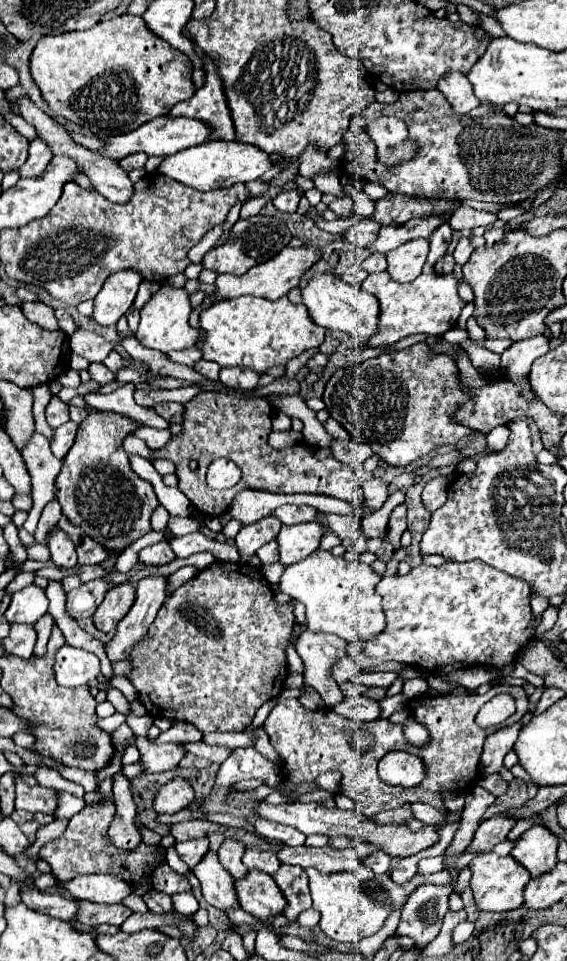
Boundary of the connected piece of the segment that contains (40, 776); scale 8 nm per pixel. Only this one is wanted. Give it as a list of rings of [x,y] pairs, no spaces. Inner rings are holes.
[[[41,766],[38,769],[35,778],[41,786],[46,788],[67,791],[77,797],[83,797],[85,794],[85,790],[81,785],[63,778],[57,770],[46,766]]]

